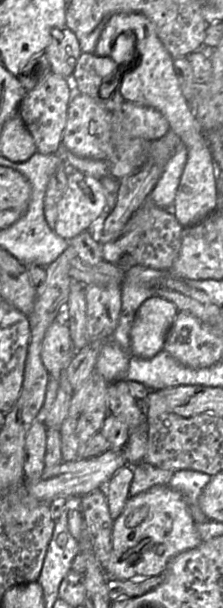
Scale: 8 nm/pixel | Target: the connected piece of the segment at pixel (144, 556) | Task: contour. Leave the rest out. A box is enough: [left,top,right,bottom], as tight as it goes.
[104,485,203,580]

